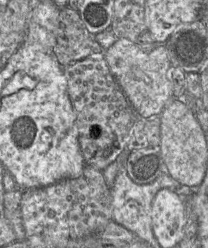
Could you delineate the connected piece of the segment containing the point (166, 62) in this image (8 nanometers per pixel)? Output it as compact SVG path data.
M117 38L115 43L105 50L104 59L137 116L144 119L159 117L165 106L174 98L169 75L172 64L165 44L158 44L151 51L144 51L137 43L127 38Z

